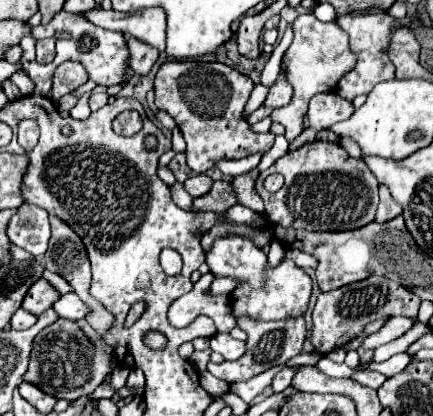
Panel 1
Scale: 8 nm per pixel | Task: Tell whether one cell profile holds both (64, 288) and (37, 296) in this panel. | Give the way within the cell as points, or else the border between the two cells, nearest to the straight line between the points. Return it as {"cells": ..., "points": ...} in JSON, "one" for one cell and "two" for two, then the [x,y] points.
{"cells":"two","points":[[42,278],[48,280],[50,284],[60,293],[61,296]]}

